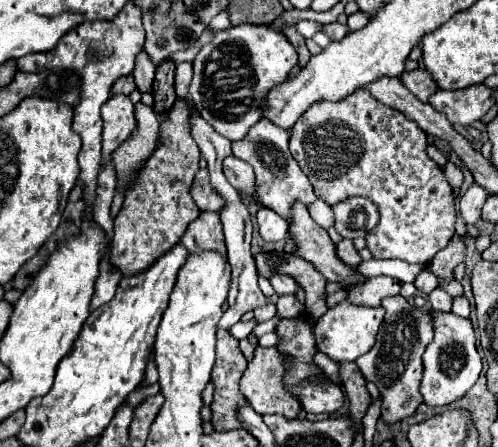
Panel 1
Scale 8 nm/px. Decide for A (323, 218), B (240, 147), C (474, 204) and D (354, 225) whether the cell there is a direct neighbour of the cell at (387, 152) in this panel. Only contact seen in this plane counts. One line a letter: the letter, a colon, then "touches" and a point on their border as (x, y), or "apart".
A: touches (324, 202)
B: touches (300, 167)
C: touches (456, 207)
D: touches (371, 201)

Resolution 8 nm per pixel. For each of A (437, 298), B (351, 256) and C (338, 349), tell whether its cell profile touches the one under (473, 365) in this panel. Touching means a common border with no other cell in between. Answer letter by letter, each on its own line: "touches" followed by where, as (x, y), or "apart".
A: touches (442, 312)
B: apart
C: apart

